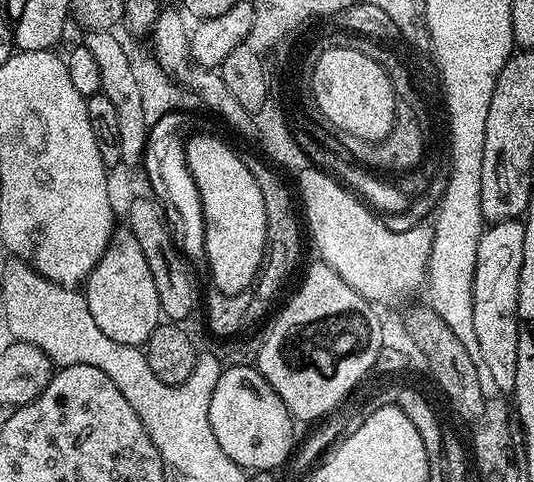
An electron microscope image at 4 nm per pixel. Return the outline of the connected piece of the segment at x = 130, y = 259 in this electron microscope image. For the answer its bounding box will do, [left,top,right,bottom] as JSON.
[83,226,162,345]

